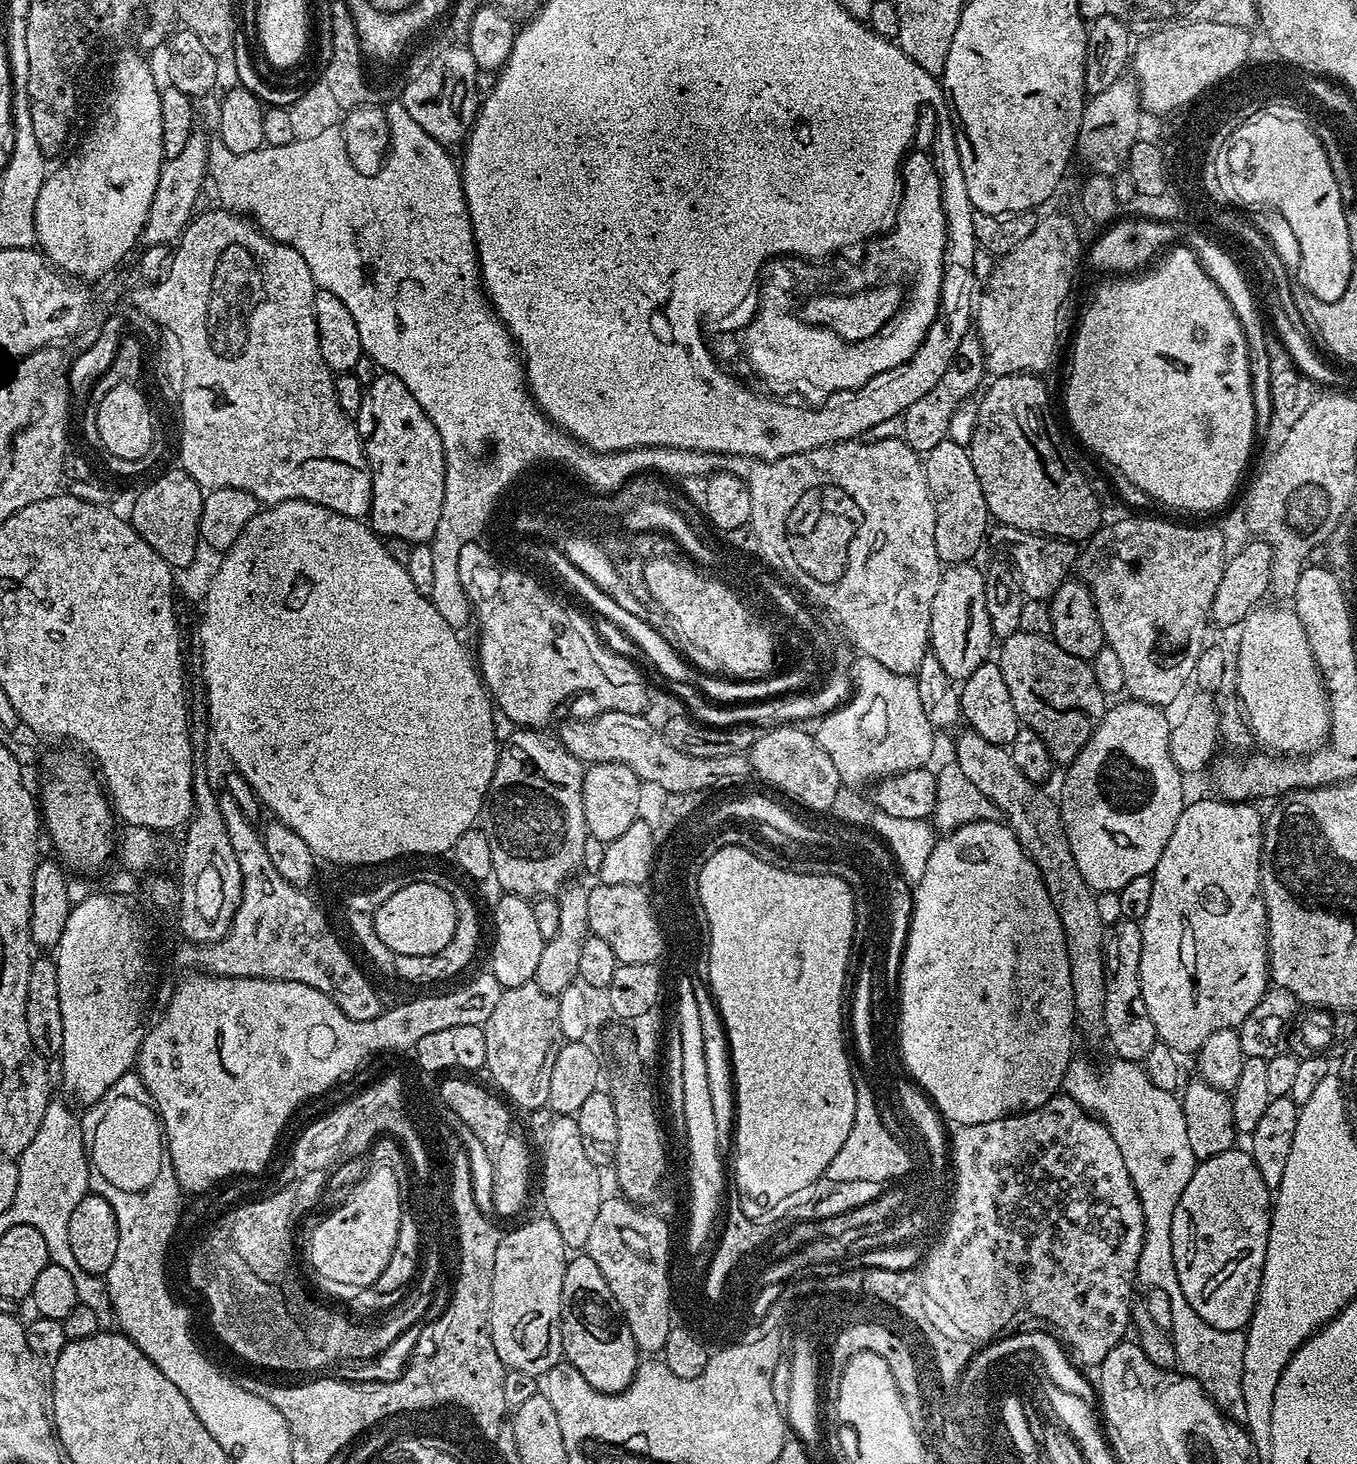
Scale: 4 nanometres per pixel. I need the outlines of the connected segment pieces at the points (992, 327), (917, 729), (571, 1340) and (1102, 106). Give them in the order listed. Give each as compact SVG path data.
M1052 216L1049 220L1041 219L1036 225L1036 229L1030 234L1030 238L1025 238L1023 242L1018 242L1014 250L1010 250L1005 256L999 257L996 269L992 272L992 277L988 280L988 285L984 288L984 293L979 293L974 304L974 332L979 337L981 350L984 352L985 369L993 377L1009 376L1019 372L1030 372L1033 374L1044 374L1044 371L1052 364L1052 359L1056 356L1056 343L1060 340L1060 311L1064 308L1064 303L1068 300L1068 295L1072 292L1072 275L1076 272L1076 263L1080 260L1080 236L1076 233L1076 228L1064 216Z
M860 656L855 661L851 696L816 725L816 741L822 750L826 750L826 754L830 754L830 762L834 762L834 770L838 771L842 768L896 768L899 772L905 772L911 768L922 768L929 763L932 747L936 744L932 737L934 727L922 710L915 679L891 672L882 666L882 662L874 662L869 656Z
M586 1254L573 1255L564 1271L560 1336L564 1340L562 1352L567 1363L573 1364L594 1390L621 1392L636 1376L638 1349L634 1335L611 1294L606 1277L598 1270L598 1262Z
M1121 78L1110 86L1110 90L1102 90L1102 94L1091 97L1084 105L1082 122L1080 123L1080 133L1076 139L1076 152L1089 164L1093 173L1115 174L1125 167L1121 159L1125 148L1128 148L1129 140L1132 140L1132 134L1136 126L1136 98L1139 91L1131 79Z

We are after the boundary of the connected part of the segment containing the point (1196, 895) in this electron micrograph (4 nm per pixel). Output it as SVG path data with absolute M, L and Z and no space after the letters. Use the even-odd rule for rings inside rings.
M1223 798L1216 800L1196 800L1185 803L1178 823L1174 825L1174 834L1170 834L1170 842L1166 842L1166 850L1162 850L1162 858L1158 858L1158 866L1152 871L1154 891L1150 893L1150 910L1146 910L1142 921L1142 962L1140 963L1140 981L1142 994L1146 1002L1146 1010L1150 1014L1150 1022L1154 1022L1154 1030L1159 1043L1170 1046L1173 1052L1195 1054L1199 1052L1202 1042L1210 1038L1218 1030L1227 1028L1239 1029L1240 1024L1258 1006L1264 993L1270 987L1268 970L1268 915L1266 902L1260 885L1260 855L1264 849L1264 820L1262 812L1252 802L1233 802Z

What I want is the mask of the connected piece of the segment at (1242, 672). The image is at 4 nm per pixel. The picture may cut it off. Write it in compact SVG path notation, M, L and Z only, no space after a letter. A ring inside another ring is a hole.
M1257 606L1245 617L1240 632L1240 649L1236 652L1236 692L1240 695L1238 704L1247 716L1248 723L1251 725L1251 731L1255 736L1255 743L1261 749L1271 750L1276 754L1291 754L1297 758L1302 758L1307 754L1316 751L1317 748L1323 748L1329 732L1332 731L1332 708L1328 704L1328 689L1324 687L1324 677L1320 674L1320 668L1316 664L1316 659L1312 653L1312 647L1308 641L1306 630L1298 618L1298 614L1291 608L1264 608Z

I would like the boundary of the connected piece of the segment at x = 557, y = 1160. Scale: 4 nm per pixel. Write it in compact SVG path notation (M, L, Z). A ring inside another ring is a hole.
M553 1115L551 1119L548 1133L544 1136L544 1208L548 1211L545 1213L547 1219L558 1226L565 1249L584 1250L587 1249L590 1229L594 1227L594 1218L602 1199L602 1172L594 1166L594 1162L590 1162L590 1158L586 1158L576 1117Z

